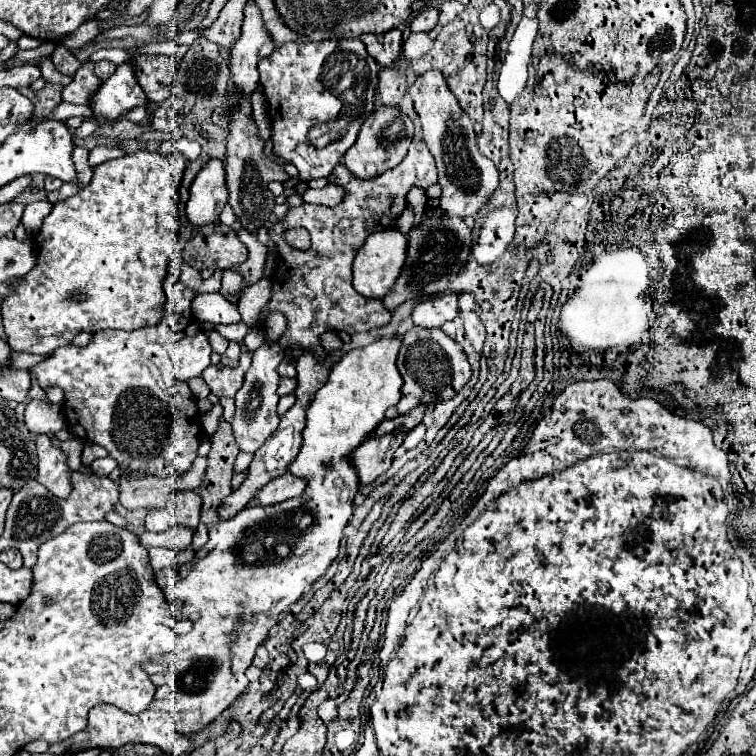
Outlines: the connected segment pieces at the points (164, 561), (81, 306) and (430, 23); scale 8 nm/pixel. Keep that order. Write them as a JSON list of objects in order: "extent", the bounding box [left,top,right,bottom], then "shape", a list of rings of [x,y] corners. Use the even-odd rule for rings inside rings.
[{"extent":[149,547,177,571],"shape":[[[153,547],[149,549],[149,557],[151,557],[151,567],[155,571],[163,571],[171,565],[175,565],[175,557],[177,553],[171,549],[163,549],[163,547]]]},{"extent":[3,151,187,355],"shape":[[[137,151],[135,155],[125,155],[121,159],[113,159],[113,161],[107,161],[107,163],[93,167],[93,179],[85,189],[81,189],[77,195],[73,195],[65,201],[57,201],[53,205],[53,211],[43,221],[41,233],[35,237],[35,243],[37,243],[37,249],[39,249],[39,259],[37,259],[35,269],[29,271],[27,275],[23,275],[25,281],[21,281],[21,285],[17,285],[13,295],[9,295],[3,301],[3,325],[5,325],[5,333],[7,333],[7,343],[13,351],[49,355],[49,353],[53,353],[53,349],[57,349],[61,345],[69,345],[73,341],[73,335],[83,333],[83,331],[91,331],[91,333],[101,331],[101,329],[133,331],[137,327],[147,327],[147,325],[155,325],[157,321],[161,321],[161,309],[159,307],[165,299],[163,297],[163,279],[167,275],[167,261],[175,253],[173,245],[175,245],[177,231],[179,231],[179,211],[177,211],[179,183],[181,183],[185,165],[187,165],[187,159],[177,151],[171,153],[169,157],[149,153],[149,151]]]},{"extent":[409,7,439,33],"shape":[[[431,7],[431,9],[425,9],[425,11],[421,11],[411,23],[409,23],[409,29],[413,31],[413,33],[419,33],[419,31],[431,31],[435,25],[437,25],[437,17],[439,17],[439,11],[435,9],[435,7]]]}]

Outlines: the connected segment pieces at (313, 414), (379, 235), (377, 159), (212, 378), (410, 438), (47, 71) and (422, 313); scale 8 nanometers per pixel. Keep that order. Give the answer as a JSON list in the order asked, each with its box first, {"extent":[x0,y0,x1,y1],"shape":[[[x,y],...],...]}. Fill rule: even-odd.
[{"extent":[157,337,403,735],"shape":[[[383,337],[371,345],[347,351],[331,367],[327,383],[315,393],[307,409],[303,445],[295,461],[289,465],[289,473],[305,477],[305,491],[299,497],[287,499],[277,505],[241,509],[237,515],[213,525],[209,529],[207,545],[195,553],[191,563],[178,568],[177,583],[165,587],[163,592],[171,607],[169,611],[175,617],[175,633],[179,637],[179,645],[175,653],[157,659],[157,663],[165,665],[167,669],[163,673],[171,677],[171,695],[165,699],[165,707],[179,733],[191,735],[203,729],[245,691],[249,683],[245,669],[251,665],[255,649],[265,641],[269,629],[279,621],[279,615],[285,613],[289,605],[293,605],[337,557],[343,527],[351,519],[353,497],[359,491],[359,477],[349,463],[349,453],[357,449],[357,445],[361,445],[381,423],[387,407],[397,405],[397,401],[401,399],[399,389],[403,385],[403,379],[395,365],[399,347],[399,337]],[[275,553],[285,553],[285,559],[277,557]]]},{"extent":[353,229,405,299],"shape":[[[383,229],[371,233],[365,243],[359,247],[353,261],[353,289],[363,297],[383,299],[385,293],[397,281],[397,271],[405,263],[405,235],[397,229]]]},{"extent":[343,107,413,177],"shape":[[[381,107],[365,119],[365,125],[357,135],[357,141],[349,147],[349,153],[345,153],[343,157],[343,165],[355,177],[377,177],[405,159],[411,141],[413,141],[413,121],[407,115],[403,115],[397,107]]]},{"extent":[203,353,251,397],"shape":[[[246,353],[246,367],[228,367],[225,365],[209,365],[203,373],[203,379],[211,387],[211,391],[219,397],[235,397],[235,393],[241,389],[245,373],[251,365],[251,354]]]},{"extent":[401,423,425,449],"shape":[[[419,423],[417,427],[413,427],[413,429],[405,435],[405,441],[401,443],[401,447],[403,447],[403,449],[413,449],[413,447],[423,439],[423,435],[425,435],[425,425]]]},{"extent":[41,57,73,87],"shape":[[[49,57],[41,59],[41,73],[43,73],[43,79],[45,79],[47,83],[57,83],[57,85],[63,85],[63,87],[65,87],[65,85],[69,85],[69,83],[73,81],[73,77],[59,73],[57,67],[53,65],[53,61],[51,61]]]},{"extent":[411,293,459,329],"shape":[[[445,293],[437,299],[419,303],[411,315],[415,325],[425,327],[425,329],[435,329],[435,327],[441,327],[445,321],[455,319],[459,313],[457,297],[459,297],[457,293]]]}]

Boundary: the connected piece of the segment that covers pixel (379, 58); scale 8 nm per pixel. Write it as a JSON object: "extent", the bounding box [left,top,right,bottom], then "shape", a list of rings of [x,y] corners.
{"extent":[361,29,403,67],"shape":[[[393,29],[389,33],[383,33],[381,37],[377,37],[377,35],[365,35],[361,39],[367,45],[369,55],[381,67],[391,67],[399,59],[399,55],[401,55],[403,39],[401,39],[401,31],[399,29]]]}

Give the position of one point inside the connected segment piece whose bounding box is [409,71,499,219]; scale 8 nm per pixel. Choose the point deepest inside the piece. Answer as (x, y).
(468, 179)

